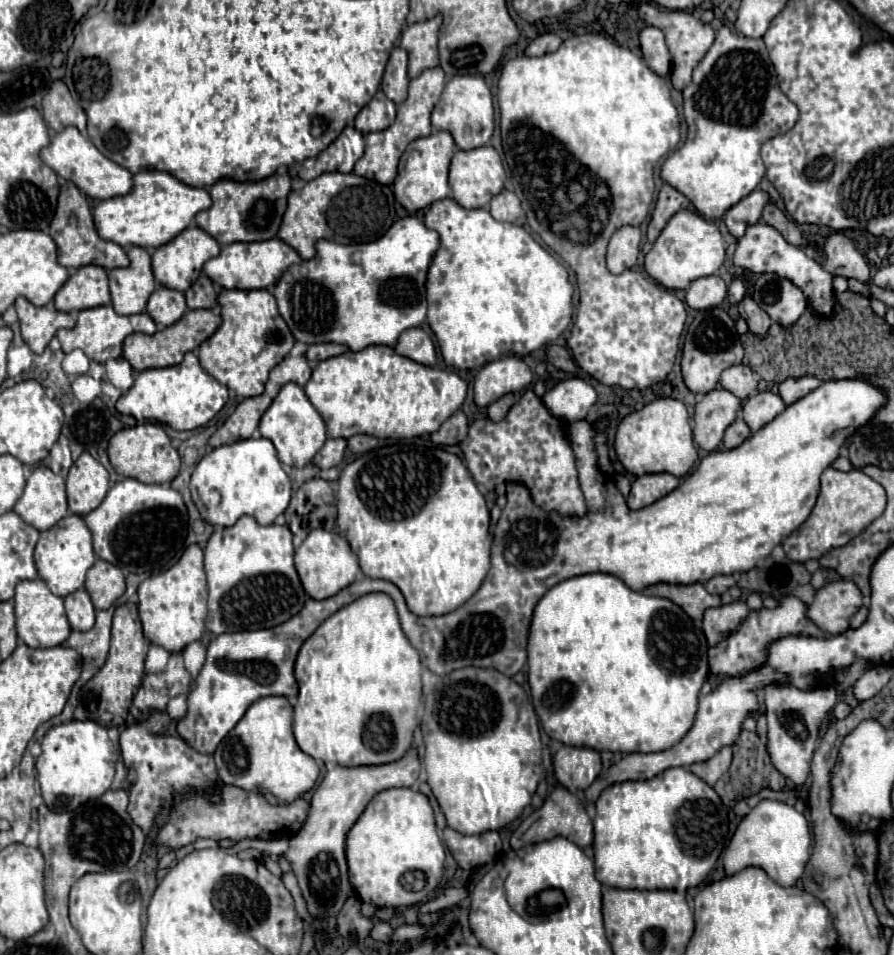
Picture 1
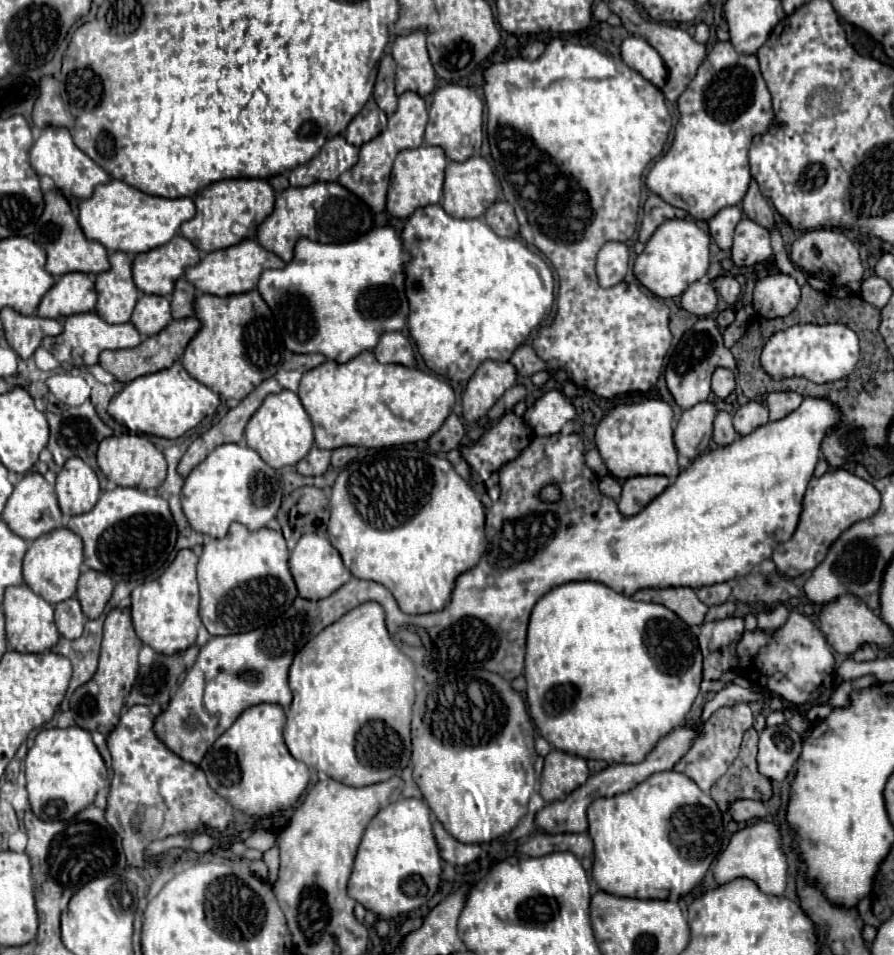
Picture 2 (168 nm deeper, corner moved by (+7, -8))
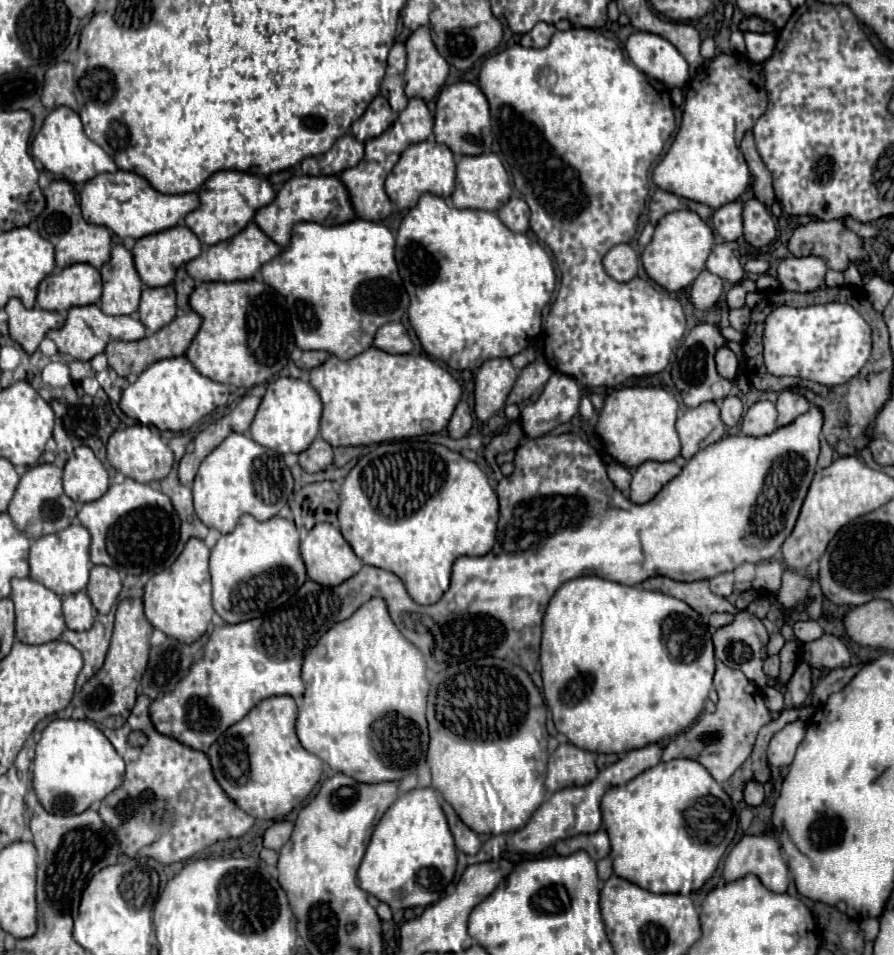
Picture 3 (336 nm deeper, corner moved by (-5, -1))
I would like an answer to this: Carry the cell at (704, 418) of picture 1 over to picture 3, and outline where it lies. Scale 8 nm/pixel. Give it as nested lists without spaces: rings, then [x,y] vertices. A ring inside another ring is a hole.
[[[703,402],[695,408],[689,408],[679,420],[677,420],[677,432],[681,438],[681,456],[693,458],[699,450],[705,438],[721,426],[719,418],[719,406],[715,402]]]

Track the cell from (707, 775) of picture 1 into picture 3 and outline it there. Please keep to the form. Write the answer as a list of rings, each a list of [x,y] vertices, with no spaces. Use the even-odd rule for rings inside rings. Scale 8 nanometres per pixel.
[[[717,662],[713,684],[719,694],[715,714],[701,714],[691,728],[687,728],[677,738],[673,738],[665,746],[663,762],[675,758],[697,760],[707,768],[707,772],[711,772],[711,776],[715,776],[715,780],[719,780],[719,784],[723,784],[749,758],[759,728],[769,724],[773,718],[763,702],[761,690],[755,684],[751,684],[743,676],[743,672],[731,670],[723,662]],[[695,746],[701,746],[701,750],[695,752],[693,750]]]

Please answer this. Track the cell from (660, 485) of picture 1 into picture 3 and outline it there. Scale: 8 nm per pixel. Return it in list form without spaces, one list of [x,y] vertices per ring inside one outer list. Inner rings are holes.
[[[643,462],[631,480],[631,502],[645,504],[649,502],[667,482],[671,482],[681,468],[675,462]]]

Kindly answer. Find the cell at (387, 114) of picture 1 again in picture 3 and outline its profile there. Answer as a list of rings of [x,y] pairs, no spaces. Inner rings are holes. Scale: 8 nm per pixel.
[[[377,96],[369,104],[367,112],[351,126],[351,132],[359,142],[365,142],[385,132],[397,117],[398,114],[391,110],[389,102],[383,96]]]

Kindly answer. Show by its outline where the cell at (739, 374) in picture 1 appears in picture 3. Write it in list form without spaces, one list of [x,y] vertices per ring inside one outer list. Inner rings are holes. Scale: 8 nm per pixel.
[[[721,348],[717,354],[715,354],[715,360],[717,360],[717,372],[727,378],[729,382],[735,382],[737,378],[737,368],[739,368],[739,360],[735,358],[735,354],[729,350],[729,348]]]

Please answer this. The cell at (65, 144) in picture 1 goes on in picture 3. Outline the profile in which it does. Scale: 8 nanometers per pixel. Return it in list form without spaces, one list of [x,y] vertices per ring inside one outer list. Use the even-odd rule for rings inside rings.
[[[63,106],[55,108],[45,118],[41,130],[37,132],[37,136],[31,144],[31,152],[35,158],[39,158],[43,162],[43,166],[49,172],[63,176],[71,184],[79,184],[79,182],[85,184],[103,172],[117,172],[113,158],[101,146],[97,146],[93,140],[89,140],[85,136],[79,114],[73,112],[71,108],[63,108]]]

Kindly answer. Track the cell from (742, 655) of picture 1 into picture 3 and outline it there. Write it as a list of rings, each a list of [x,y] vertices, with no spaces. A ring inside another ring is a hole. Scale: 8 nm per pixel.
[[[823,634],[819,640],[807,644],[807,658],[801,656],[811,668],[817,670],[833,670],[849,666],[849,650],[847,646],[833,634]]]

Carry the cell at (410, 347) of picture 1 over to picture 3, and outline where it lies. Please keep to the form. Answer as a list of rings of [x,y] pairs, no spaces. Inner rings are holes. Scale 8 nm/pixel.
[[[391,322],[379,328],[375,336],[375,346],[391,354],[409,354],[413,350],[413,342],[401,322]]]

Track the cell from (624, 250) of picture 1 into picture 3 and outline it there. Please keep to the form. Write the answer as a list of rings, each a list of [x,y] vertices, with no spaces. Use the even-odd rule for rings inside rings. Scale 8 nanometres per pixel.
[[[617,244],[605,254],[603,266],[605,266],[605,272],[617,282],[629,282],[631,278],[637,276],[639,258],[629,244]]]

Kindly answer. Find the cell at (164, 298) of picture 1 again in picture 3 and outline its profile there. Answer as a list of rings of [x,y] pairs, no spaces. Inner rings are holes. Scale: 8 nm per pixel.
[[[173,286],[145,288],[141,294],[139,314],[141,314],[141,322],[149,332],[157,332],[159,328],[167,326],[177,314],[175,288]]]

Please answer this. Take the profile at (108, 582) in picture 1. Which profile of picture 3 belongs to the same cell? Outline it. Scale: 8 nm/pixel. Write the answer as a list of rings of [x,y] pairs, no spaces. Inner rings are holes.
[[[109,566],[91,568],[87,594],[99,614],[107,614],[111,610],[111,606],[117,602],[119,592],[121,592],[121,578],[115,568]]]

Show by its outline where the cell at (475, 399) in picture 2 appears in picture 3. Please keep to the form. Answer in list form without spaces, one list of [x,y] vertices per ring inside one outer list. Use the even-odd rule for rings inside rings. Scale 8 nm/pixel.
[[[509,358],[487,360],[475,372],[475,414],[479,420],[489,420],[503,408],[517,376]]]

